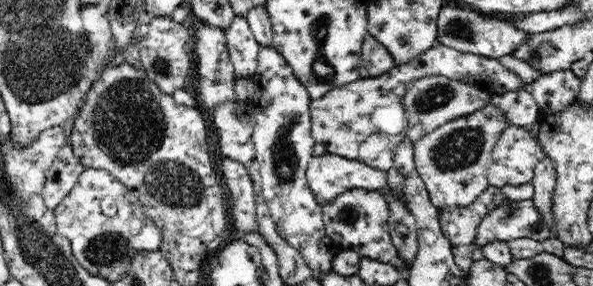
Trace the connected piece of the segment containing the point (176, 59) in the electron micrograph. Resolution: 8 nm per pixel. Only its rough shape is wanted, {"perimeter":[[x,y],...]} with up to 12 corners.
{"perimeter":[[154,16],[138,43],[148,80],[167,97],[191,83],[189,31]]}

